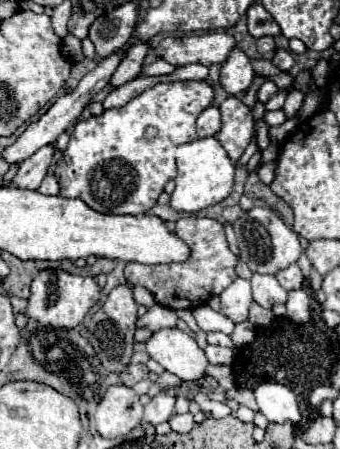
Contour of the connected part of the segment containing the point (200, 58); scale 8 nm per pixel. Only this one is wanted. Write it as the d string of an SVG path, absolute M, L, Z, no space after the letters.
M206 33L206 35L192 35L192 37L168 37L162 39L156 51L168 63L182 67L190 63L200 65L214 65L224 63L228 53L234 49L236 41L228 33Z

